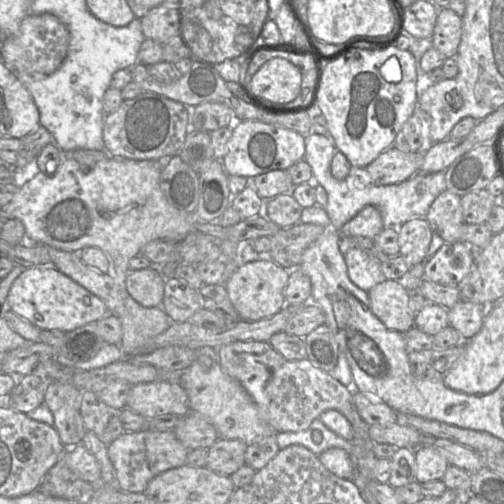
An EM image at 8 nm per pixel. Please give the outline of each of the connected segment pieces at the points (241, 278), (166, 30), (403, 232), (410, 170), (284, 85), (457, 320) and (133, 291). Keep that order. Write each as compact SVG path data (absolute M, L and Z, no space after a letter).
M258 259L237 266L226 283L226 289L239 317L243 320L257 321L278 313L286 305L285 288L290 270L271 259Z
M160 5L140 18L146 39L164 44L180 35L180 10L178 5Z
M426 218L409 220L398 227L399 255L412 266L425 258L433 231Z
M391 146L365 169L375 185L397 184L409 179L419 171L424 153L406 153Z
M273 58L264 63L252 77L249 86L244 86L248 96L268 104L290 103L294 101L301 90L302 74L298 67L284 58Z
M459 301L448 309L449 325L456 329L462 340L469 340L482 328L488 306Z
M158 267L131 271L126 277L126 289L140 305L158 307L164 298L165 280Z

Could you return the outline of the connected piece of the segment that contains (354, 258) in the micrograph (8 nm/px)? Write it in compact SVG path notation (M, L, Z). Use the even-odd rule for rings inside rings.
M351 247L344 254L344 260L349 279L362 290L368 291L387 280L381 270L381 261L359 248Z

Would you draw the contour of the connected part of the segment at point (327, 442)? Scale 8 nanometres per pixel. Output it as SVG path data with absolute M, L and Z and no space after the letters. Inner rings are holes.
M319 417L306 430L278 432L276 441L280 449L290 445L302 445L318 457L330 448L342 448L352 459L352 443L329 430Z

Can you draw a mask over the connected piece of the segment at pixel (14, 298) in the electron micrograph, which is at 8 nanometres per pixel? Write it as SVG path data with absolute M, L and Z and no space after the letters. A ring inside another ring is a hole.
M30 267L20 273L7 287L3 305L40 330L59 330L65 333L97 322L108 313L107 306L99 297L55 267Z

